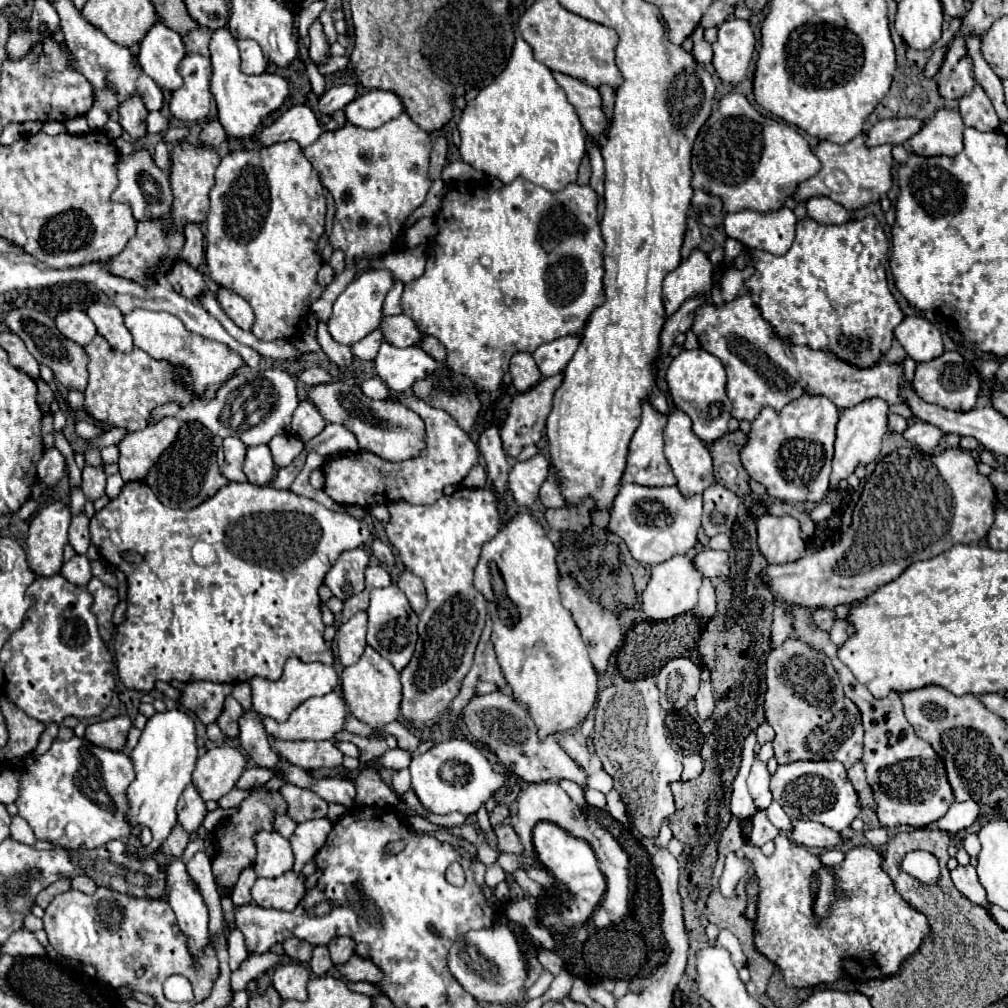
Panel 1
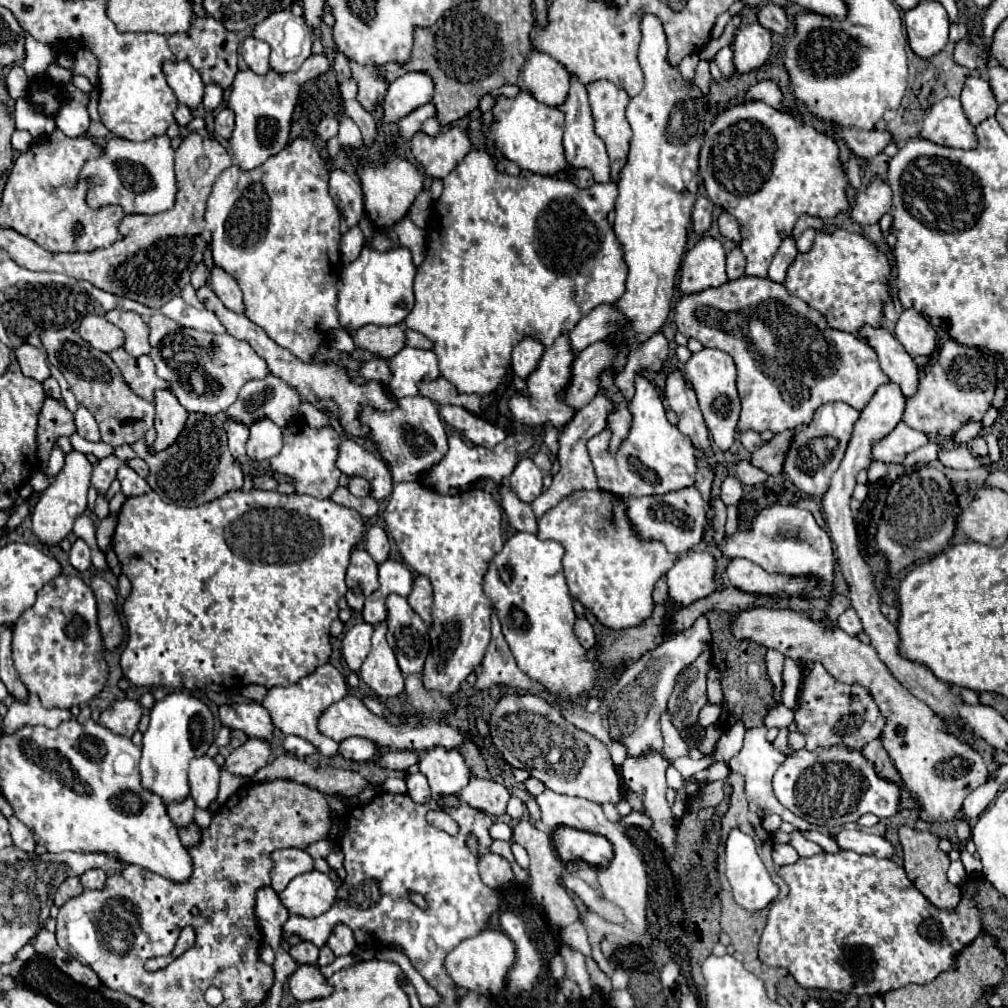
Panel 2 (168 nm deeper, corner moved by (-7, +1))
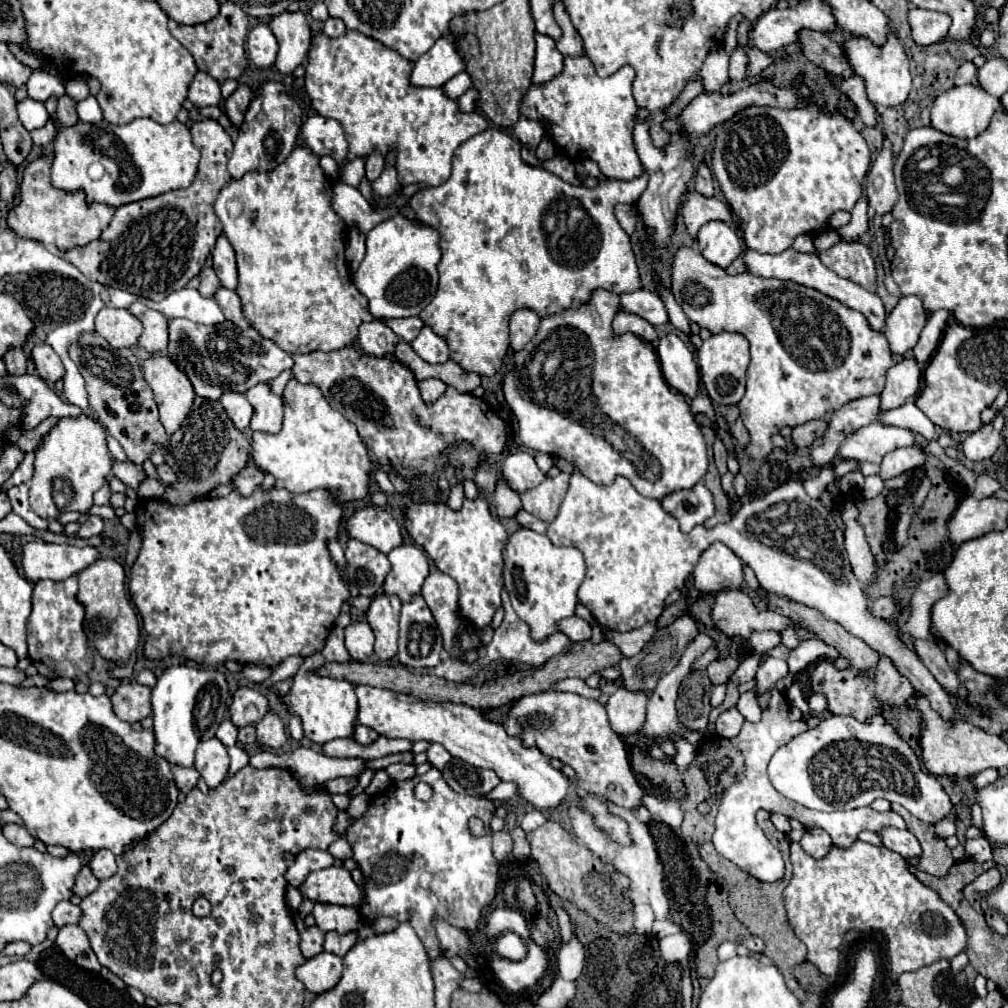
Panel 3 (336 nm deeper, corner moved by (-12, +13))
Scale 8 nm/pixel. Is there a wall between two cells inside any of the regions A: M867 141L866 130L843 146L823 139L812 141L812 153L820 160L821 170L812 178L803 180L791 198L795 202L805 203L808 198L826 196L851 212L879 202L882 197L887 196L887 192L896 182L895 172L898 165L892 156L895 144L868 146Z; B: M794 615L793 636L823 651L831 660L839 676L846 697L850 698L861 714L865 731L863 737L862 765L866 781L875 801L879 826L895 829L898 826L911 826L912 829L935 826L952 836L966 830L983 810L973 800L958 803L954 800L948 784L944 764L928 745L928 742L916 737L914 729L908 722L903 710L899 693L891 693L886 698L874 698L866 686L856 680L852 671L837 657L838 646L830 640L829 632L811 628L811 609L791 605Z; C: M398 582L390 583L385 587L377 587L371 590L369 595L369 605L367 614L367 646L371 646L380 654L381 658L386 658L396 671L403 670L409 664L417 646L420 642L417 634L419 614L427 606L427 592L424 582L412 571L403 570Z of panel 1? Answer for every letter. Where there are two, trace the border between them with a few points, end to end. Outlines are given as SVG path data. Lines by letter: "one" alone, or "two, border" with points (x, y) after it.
A: one
B: two, border (955, 801), (944, 813), (934, 825)
C: two, border (396, 583), (411, 608), (418, 615)

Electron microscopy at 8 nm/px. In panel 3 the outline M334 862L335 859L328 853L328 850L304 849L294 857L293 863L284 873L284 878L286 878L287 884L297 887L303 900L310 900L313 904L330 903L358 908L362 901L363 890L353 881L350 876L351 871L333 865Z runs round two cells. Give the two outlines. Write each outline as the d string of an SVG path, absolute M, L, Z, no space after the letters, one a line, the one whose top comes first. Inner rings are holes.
M304 849L294 857L293 863L288 866L288 870L284 873L284 878L286 878L287 884L300 887L311 871L331 867L334 862L335 859L328 853L328 850Z
M332 864L325 869L311 871L297 889L303 900L310 900L313 904L330 903L358 908L363 890L353 881L350 872Z

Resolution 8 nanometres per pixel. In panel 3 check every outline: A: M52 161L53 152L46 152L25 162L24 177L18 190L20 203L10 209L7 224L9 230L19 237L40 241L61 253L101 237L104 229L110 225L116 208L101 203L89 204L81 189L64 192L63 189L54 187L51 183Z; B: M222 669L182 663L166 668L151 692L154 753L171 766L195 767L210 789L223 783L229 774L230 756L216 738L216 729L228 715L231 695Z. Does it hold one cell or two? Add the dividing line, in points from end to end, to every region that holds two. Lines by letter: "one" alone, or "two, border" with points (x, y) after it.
A: one
B: two, border (215, 736), (202, 740), (196, 746), (194, 752), (195, 766)

